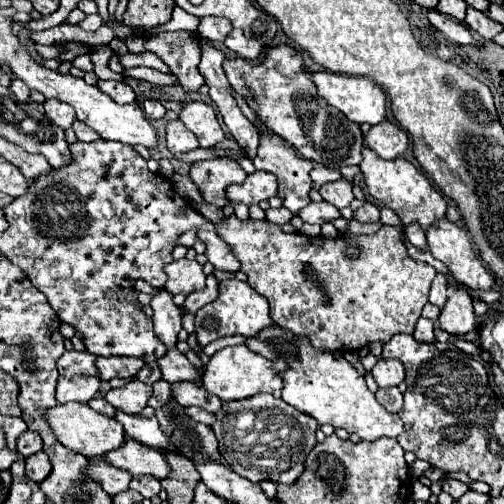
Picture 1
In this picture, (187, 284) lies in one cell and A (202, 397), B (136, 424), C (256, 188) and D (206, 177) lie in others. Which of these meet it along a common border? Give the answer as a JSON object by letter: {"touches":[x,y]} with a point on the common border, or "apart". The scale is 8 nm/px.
{"A":"apart","B":"apart","C":"apart","D":"apart"}

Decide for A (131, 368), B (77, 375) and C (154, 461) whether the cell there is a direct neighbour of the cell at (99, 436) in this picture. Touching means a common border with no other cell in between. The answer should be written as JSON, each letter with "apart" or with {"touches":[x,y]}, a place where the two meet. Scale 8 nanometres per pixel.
{"A":"apart","B":{"touches":[73,400]},"C":{"touches":[115,448]}}

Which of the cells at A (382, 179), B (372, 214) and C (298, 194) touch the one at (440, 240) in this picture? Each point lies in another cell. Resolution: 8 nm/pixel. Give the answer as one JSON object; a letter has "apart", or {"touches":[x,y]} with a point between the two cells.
{"A":{"touches":[433,221]},"B":"apart","C":"apart"}

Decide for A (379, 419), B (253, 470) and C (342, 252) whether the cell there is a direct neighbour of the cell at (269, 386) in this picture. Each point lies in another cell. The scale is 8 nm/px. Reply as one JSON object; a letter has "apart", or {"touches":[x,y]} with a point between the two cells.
{"A":{"touches":[260,354]},"B":{"touches":[252,395]},"C":"apart"}

